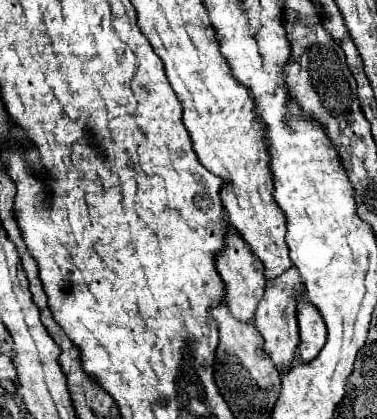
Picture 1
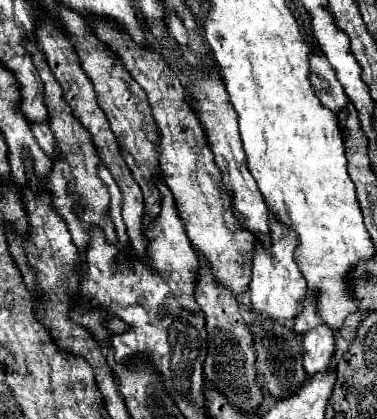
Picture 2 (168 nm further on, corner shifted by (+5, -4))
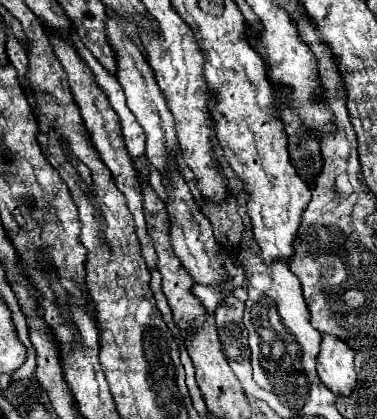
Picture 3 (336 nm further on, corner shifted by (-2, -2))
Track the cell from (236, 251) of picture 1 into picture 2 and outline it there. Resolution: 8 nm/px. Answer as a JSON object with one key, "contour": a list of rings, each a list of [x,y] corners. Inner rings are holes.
{"contour":[[[93,18],[93,28],[97,38],[113,48],[113,52],[123,60],[129,74],[147,92],[149,104],[153,108],[153,118],[161,132],[163,180],[175,196],[179,218],[185,224],[185,232],[193,248],[205,254],[219,284],[229,288],[233,296],[243,294],[251,282],[255,236],[245,230],[245,226],[239,226],[239,218],[233,210],[233,200],[229,198],[229,194],[225,194],[225,190],[221,190],[221,170],[217,170],[217,164],[213,162],[213,152],[205,142],[203,126],[195,110],[187,102],[187,94],[179,76],[165,64],[165,60],[153,46],[137,46],[137,42],[125,38],[125,34],[121,34],[121,30],[113,26],[113,22],[105,22],[105,18]]]}

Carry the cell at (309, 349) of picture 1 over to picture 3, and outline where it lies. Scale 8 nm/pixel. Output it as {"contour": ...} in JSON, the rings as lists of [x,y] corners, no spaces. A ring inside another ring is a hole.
{"contour":[[[324,334],[320,344],[320,354],[316,362],[316,370],[320,380],[334,394],[348,394],[356,384],[354,370],[354,350],[348,344],[342,344],[340,338]]]}

